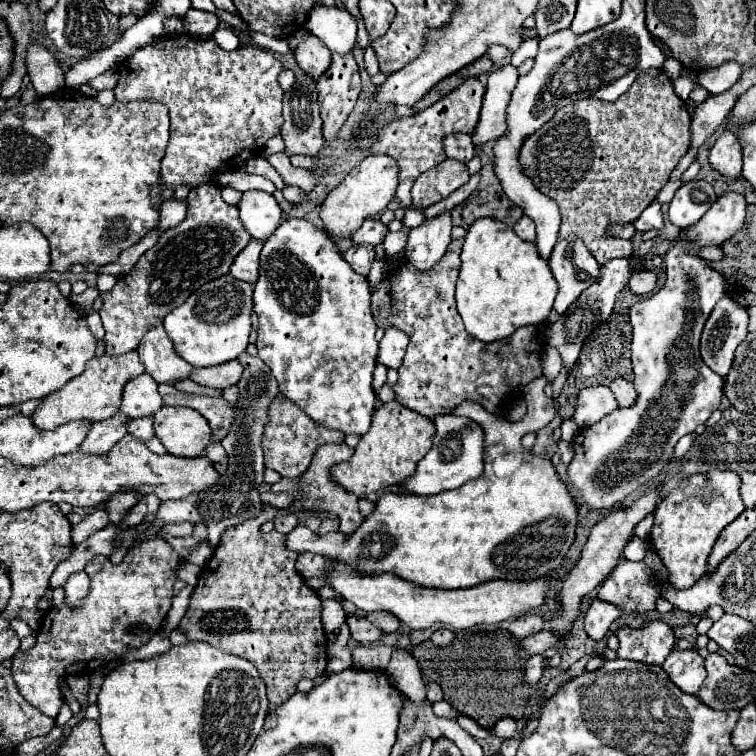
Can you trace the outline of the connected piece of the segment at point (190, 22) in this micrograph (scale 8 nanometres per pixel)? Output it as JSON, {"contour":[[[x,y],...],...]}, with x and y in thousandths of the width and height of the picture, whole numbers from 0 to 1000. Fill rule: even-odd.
{"contour":[[[253,11],[242,22],[245,44],[261,46],[261,49],[279,49],[282,41],[290,36],[290,25],[284,17]]]}

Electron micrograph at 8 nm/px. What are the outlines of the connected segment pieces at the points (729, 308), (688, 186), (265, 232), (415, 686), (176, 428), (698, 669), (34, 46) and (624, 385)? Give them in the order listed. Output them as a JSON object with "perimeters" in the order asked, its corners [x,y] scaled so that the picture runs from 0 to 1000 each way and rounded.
{"perimeters":[[[[956,393],[938,417],[927,443],[927,472],[954,499],[967,488],[975,456],[988,446],[988,411]]],[[[930,237],[911,239],[901,245],[901,250],[896,250],[896,255],[890,258],[882,284],[890,298],[903,303],[903,300],[922,295],[930,287],[930,282],[943,271],[946,263],[948,258],[940,242]]],[[[324,253],[313,274],[319,295],[340,319],[353,319],[353,313],[372,298],[372,274],[356,255]]],[[[522,861],[515,880],[512,880],[512,893],[520,901],[520,906],[533,914],[546,930],[560,933],[565,927],[565,911],[557,898],[557,888],[552,882],[552,874],[541,861]]],[[[213,538],[202,565],[218,594],[234,604],[263,604],[279,581],[271,552],[250,538]]],[[[890,858],[882,866],[877,885],[896,909],[901,909],[906,917],[914,919],[922,919],[922,911],[930,906],[935,896],[930,869],[922,864],[922,858],[903,858],[903,861]]],[[[41,57],[33,67],[33,86],[36,99],[52,126],[73,123],[75,118],[86,115],[86,99],[78,91],[73,75],[52,57]]],[[[821,499],[813,501],[806,509],[806,515],[811,515],[811,522],[816,525],[816,533],[819,533],[819,538],[821,540],[835,538],[840,533],[840,528],[843,528],[843,520],[840,520],[837,509],[832,504],[821,501]]]]}

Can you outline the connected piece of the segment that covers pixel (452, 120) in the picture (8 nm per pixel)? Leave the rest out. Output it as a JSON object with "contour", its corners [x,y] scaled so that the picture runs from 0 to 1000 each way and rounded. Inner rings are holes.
{"contour":[[[634,104],[612,107],[604,118],[583,128],[578,136],[573,136],[567,144],[554,147],[541,155],[528,155],[520,160],[512,160],[496,179],[488,184],[493,187],[488,194],[488,202],[507,202],[525,213],[528,218],[528,239],[536,237],[552,237],[557,229],[562,229],[570,221],[578,221],[583,213],[589,213],[589,197],[586,184],[594,176],[626,176],[634,163],[634,147],[639,134],[642,115]]]}

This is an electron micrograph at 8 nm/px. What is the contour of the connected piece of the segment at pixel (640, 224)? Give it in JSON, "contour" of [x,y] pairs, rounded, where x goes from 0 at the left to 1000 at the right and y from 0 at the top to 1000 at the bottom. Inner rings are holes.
{"contour":[[[864,266],[837,295],[840,303],[877,303],[877,287],[874,287],[874,271]]]}

